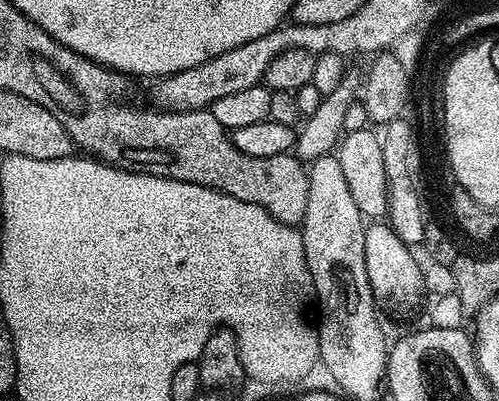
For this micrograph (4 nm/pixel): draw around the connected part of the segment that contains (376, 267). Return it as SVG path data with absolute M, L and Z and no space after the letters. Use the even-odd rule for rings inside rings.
M384 221L370 223L364 234L364 258L373 297L385 311L403 314L415 309L425 298L426 286L422 265L418 264L410 245L403 243L392 227Z

